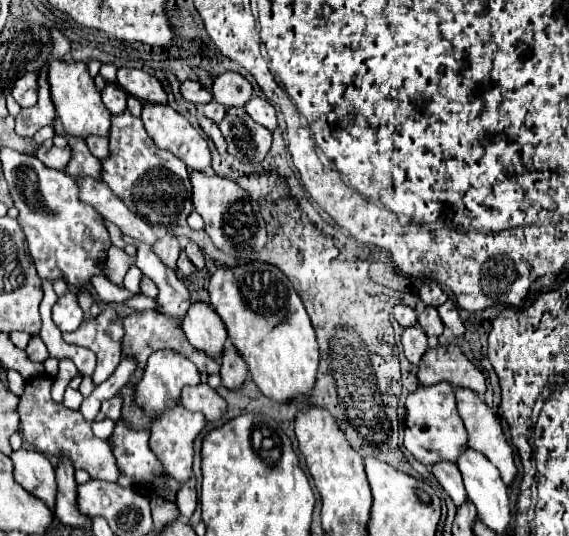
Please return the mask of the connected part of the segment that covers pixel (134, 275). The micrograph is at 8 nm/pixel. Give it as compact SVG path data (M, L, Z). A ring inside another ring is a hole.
M133 265L124 277L124 286L130 290L134 294L138 294L140 292L140 281L143 277L143 273L141 270Z

